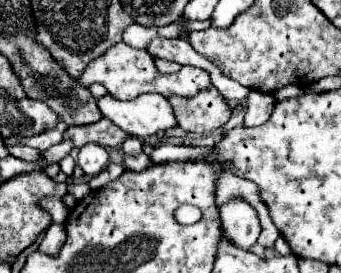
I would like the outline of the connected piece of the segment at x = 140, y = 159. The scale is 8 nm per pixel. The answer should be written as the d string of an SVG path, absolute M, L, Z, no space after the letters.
M143 152L131 156L131 155L125 155L124 156L124 161L123 165L124 168L130 171L135 171L135 172L141 172L144 171L148 166L152 164L150 158L148 155L144 154Z

